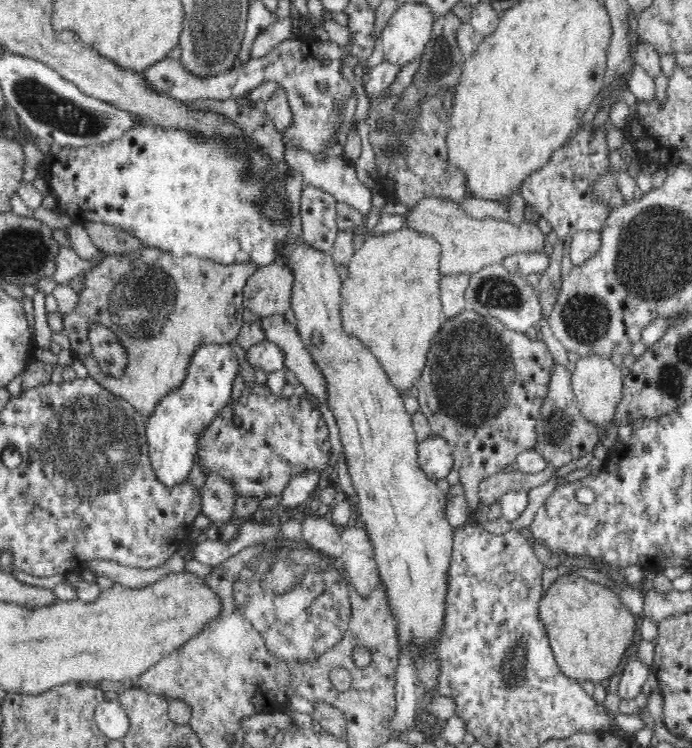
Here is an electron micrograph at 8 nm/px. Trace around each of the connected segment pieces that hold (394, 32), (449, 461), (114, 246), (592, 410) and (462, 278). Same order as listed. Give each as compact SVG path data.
M424 1L399 5L381 34L384 61L402 67L412 62L428 44L434 21L433 11Z
M433 434L428 440L417 443L421 469L432 480L442 480L453 469L453 450L441 436Z
M92 221L83 225L100 251L121 252L128 251L132 246L142 246L139 239L114 225Z
M600 355L581 357L571 372L571 387L582 416L588 417L600 429L609 427L611 417L615 415L619 401L622 400L622 378L620 368L612 360Z
M468 274L447 275L441 278L441 311L443 318L452 318L466 310L464 290L468 288Z

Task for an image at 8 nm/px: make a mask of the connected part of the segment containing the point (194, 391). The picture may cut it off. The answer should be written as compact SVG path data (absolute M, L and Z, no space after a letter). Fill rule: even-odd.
M229 344L198 346L187 361L182 382L172 387L159 400L159 404L147 418L145 436L149 444L149 460L152 461L158 479L168 487L179 484L188 476L205 428L231 400L230 390L238 368L238 360Z

